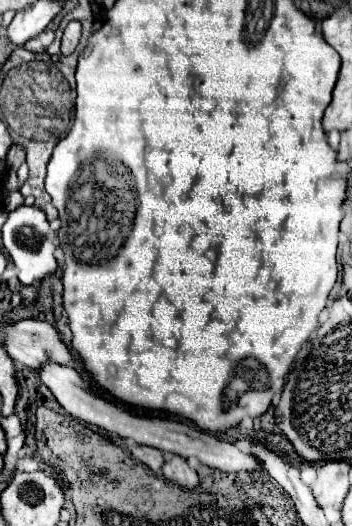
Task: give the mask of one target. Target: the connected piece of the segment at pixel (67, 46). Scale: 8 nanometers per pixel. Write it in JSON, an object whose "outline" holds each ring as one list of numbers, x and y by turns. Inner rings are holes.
{"outline":[[69,22,69,26,63,32,63,40,61,40,61,54,69,56,73,54,73,50,77,48,81,38,81,24,79,22]]}

